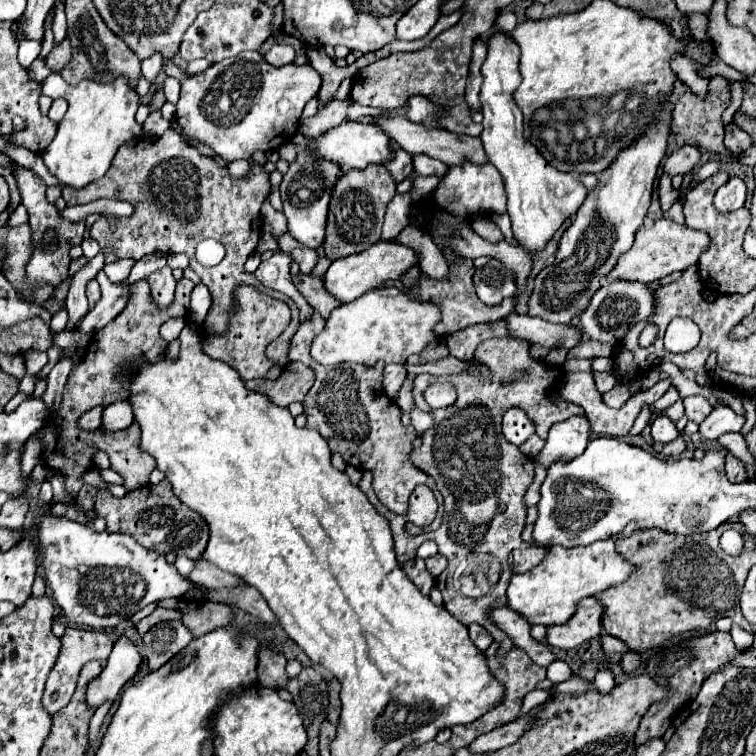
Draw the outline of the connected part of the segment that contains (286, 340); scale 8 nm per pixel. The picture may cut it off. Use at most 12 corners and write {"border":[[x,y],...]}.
{"border":[[280,296],[292,308],[292,322],[266,348],[266,356],[276,366],[288,364],[288,350],[298,330],[298,306]]}

